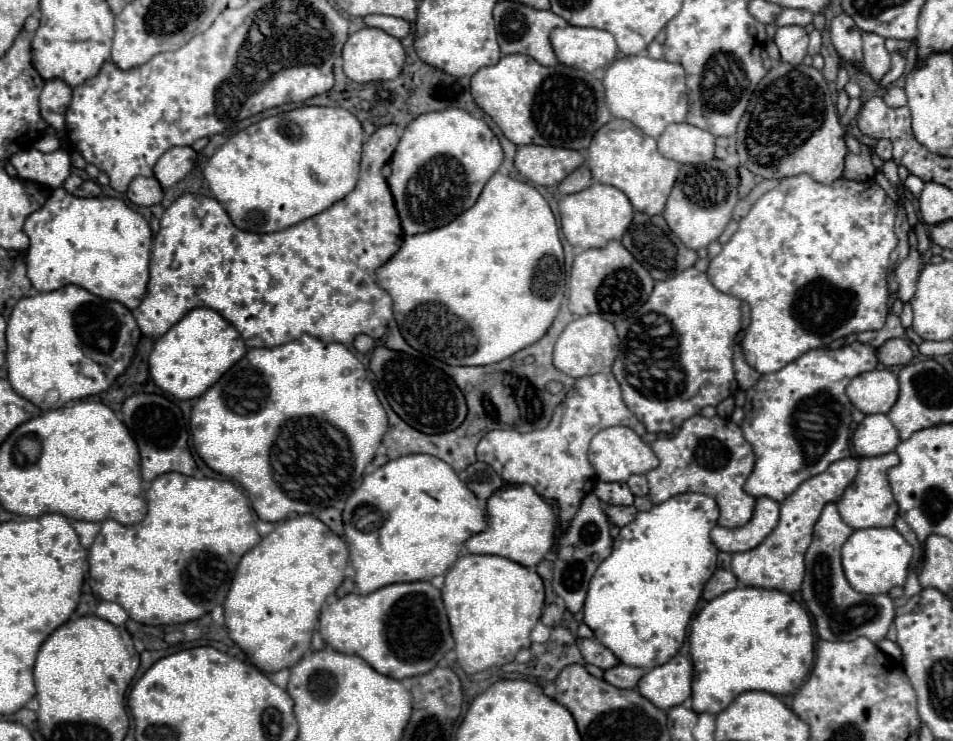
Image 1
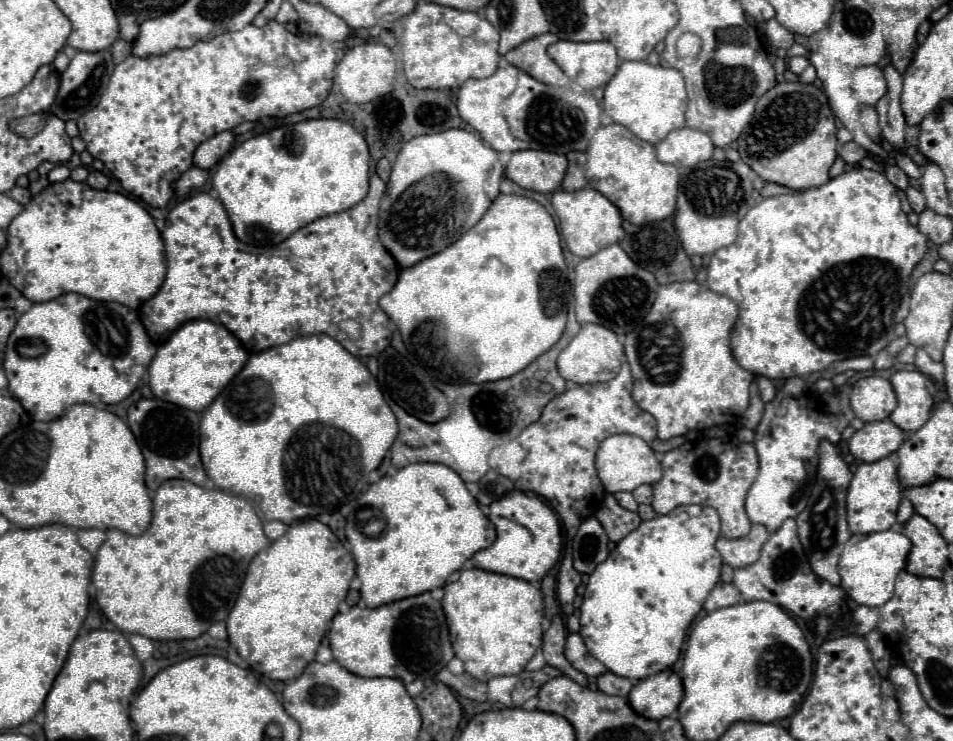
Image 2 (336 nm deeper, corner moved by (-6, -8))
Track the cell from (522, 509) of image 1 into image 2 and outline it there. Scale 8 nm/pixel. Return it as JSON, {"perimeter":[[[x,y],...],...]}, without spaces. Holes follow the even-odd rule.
{"perimeter":[[[513,491],[489,505],[489,519],[497,529],[497,539],[489,549],[483,549],[471,557],[475,567],[533,583],[541,581],[549,569],[558,563],[563,547],[559,519],[555,511],[537,495]]]}

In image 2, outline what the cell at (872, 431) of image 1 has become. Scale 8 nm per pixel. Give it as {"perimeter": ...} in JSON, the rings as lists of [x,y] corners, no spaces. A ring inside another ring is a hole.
{"perimeter":[[[889,419],[865,423],[863,429],[855,431],[855,435],[847,441],[849,453],[865,463],[879,461],[891,453],[895,453],[905,441],[905,433],[895,427]]]}

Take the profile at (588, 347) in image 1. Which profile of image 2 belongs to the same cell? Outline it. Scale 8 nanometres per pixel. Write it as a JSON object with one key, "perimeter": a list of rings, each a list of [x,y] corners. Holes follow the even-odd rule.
{"perimeter":[[[587,323],[581,327],[581,331],[573,337],[573,341],[561,351],[559,359],[557,359],[557,369],[561,373],[563,379],[573,381],[573,383],[601,383],[601,381],[609,381],[619,373],[619,367],[623,365],[625,357],[623,357],[623,345],[619,343],[617,335],[603,327],[603,325],[595,325],[595,323]]]}

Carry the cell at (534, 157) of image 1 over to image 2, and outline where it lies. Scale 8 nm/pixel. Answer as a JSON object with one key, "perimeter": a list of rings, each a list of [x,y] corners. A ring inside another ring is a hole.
{"perimeter":[[[515,151],[505,175],[523,189],[551,193],[561,187],[569,161],[565,155],[547,151]]]}

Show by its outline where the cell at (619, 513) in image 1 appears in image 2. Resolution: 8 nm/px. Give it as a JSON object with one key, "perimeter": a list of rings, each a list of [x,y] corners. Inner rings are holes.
{"perimeter":[[[613,495],[605,497],[605,505],[601,511],[597,511],[597,519],[607,531],[611,541],[621,541],[625,535],[629,535],[633,529],[639,527],[641,519],[637,513],[623,509]]]}

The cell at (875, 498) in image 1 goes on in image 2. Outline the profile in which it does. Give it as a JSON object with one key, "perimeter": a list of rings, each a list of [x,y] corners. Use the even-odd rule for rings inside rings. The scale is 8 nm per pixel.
{"perimeter":[[[893,457],[875,461],[875,463],[859,463],[857,473],[853,475],[847,491],[847,523],[851,533],[875,533],[875,531],[887,531],[897,521],[897,507],[901,503],[901,483],[897,479],[897,463]]]}

